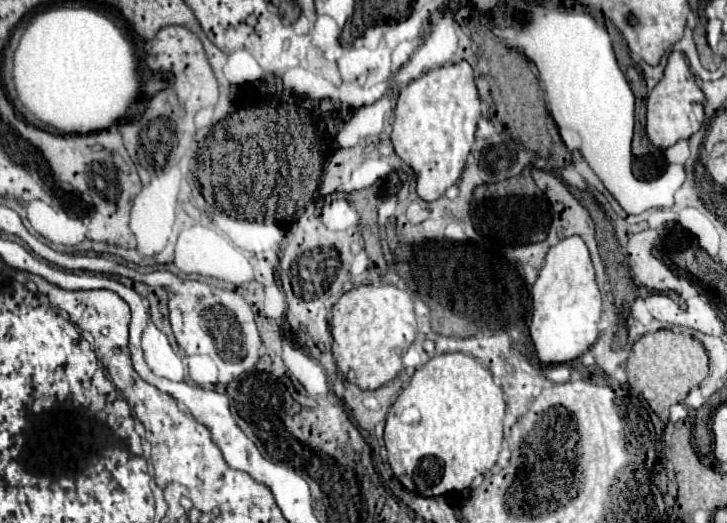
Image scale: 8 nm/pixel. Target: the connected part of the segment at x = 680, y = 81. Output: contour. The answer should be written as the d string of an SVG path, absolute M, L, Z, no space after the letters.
M672 52L664 70L662 80L648 94L648 122L646 132L654 146L668 148L682 138L690 138L704 124L704 92L698 88L694 76L690 74L686 56L682 52Z

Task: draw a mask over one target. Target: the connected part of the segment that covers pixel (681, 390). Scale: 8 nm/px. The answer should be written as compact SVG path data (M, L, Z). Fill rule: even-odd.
M658 330L634 342L626 362L626 376L628 384L642 394L650 408L666 422L670 406L682 402L688 392L708 376L708 356L702 344L688 332Z

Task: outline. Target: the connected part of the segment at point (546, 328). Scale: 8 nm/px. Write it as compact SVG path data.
M580 236L564 238L550 248L532 288L532 308L530 336L542 362L562 364L576 360L596 342L598 322L602 316L602 298L594 280L588 248Z

